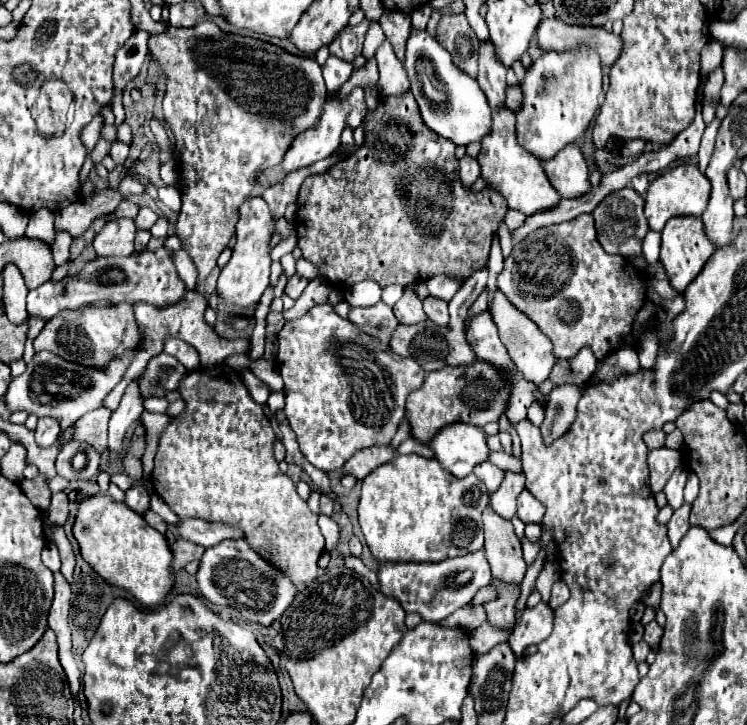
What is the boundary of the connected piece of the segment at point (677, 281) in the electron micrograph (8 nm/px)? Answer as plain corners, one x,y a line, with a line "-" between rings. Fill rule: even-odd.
671,217
671,221
667,221
665,229
661,231
661,235
663,235
663,243
661,243
661,263
663,263
669,279
671,279
673,289
677,293
683,293
687,289
687,285
699,275
699,271
703,269
703,265
715,253
717,247
705,235
701,217

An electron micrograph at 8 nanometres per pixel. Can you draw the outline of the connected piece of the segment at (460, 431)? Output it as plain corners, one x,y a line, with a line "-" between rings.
453,423
443,427
427,445
435,451
435,459
443,469
455,477
473,473
475,465
489,459
487,435
481,427
467,423

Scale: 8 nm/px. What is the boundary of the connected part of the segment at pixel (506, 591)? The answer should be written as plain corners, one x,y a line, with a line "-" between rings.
493,579
499,589
499,599
485,603
487,621
497,629
513,629
515,625
515,603
519,599
519,589
515,585
505,585

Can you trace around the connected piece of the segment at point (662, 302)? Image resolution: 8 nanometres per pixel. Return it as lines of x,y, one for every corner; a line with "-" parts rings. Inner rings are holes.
585,213
571,221
537,229
535,233
531,233
531,237
525,237
521,243
517,243
509,259
505,261
505,269
497,277
497,287
551,339
553,351
559,359
571,359
583,347
591,347
595,357
603,359
605,355
621,347
637,347
641,335
647,329
657,331
659,345
667,345
673,339
671,321
685,309
683,295
677,295
673,300
664,299
655,292
648,279
646,287
643,281
643,273
633,267
625,257
609,255
603,251
595,235
593,217
-
657,305
661,306
661,311
657,311

